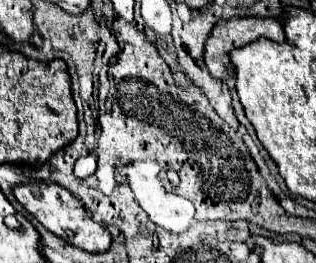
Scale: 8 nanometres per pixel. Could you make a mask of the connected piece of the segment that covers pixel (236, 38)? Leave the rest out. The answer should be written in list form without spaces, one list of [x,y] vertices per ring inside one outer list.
[[[243,17],[243,19],[221,19],[213,27],[205,43],[205,65],[215,79],[233,77],[233,67],[229,63],[229,51],[243,47],[259,37],[273,39],[277,43],[285,41],[283,27],[277,19]]]

